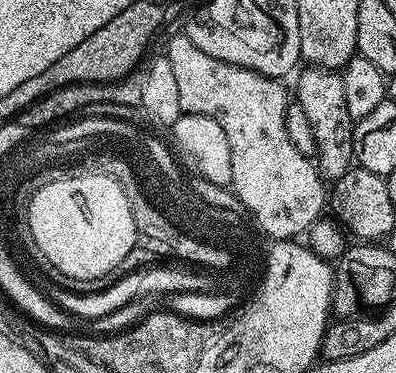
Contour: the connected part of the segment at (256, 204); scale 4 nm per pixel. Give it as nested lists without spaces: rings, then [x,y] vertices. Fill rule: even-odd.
[[[178,32],[167,40],[164,57],[172,60],[170,74],[176,76],[182,113],[203,114],[224,128],[224,136],[228,136],[228,144],[232,148],[232,193],[254,226],[259,231],[268,232],[271,240],[294,240],[305,235],[323,217],[322,209],[327,209],[328,186],[317,165],[311,159],[309,162],[302,155],[301,148],[290,139],[290,130],[286,127],[286,90],[282,87],[283,83],[277,78],[257,74],[255,70],[233,66],[224,60],[216,60],[216,56],[208,56],[208,52],[202,52],[196,44],[192,44],[185,32]]]

